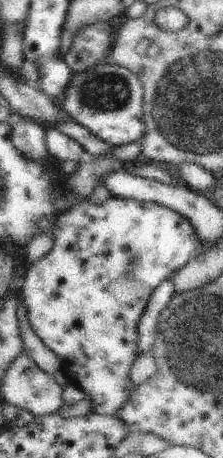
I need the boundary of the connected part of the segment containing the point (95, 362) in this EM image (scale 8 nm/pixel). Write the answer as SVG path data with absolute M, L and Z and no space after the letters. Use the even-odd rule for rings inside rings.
M111 197L101 205L91 203L87 199L76 206L72 206L70 210L63 212L56 218L51 233L53 233L55 239L54 248L45 257L35 262L35 265L32 265L27 273L24 273L23 299L28 305L28 316L31 325L41 341L60 357L62 363L65 363L65 371L75 375L73 383L79 383L79 389L84 393L84 397L91 401L90 406L93 413L115 416L115 413L129 401L130 395L136 387L134 381L130 378L132 365L138 356L138 331L136 327L152 293L155 288L159 287L160 283L171 278L173 273L181 269L189 260L205 253L207 248L202 246L202 242L197 237L195 229L192 228L191 222L180 213L158 203L120 197Z

